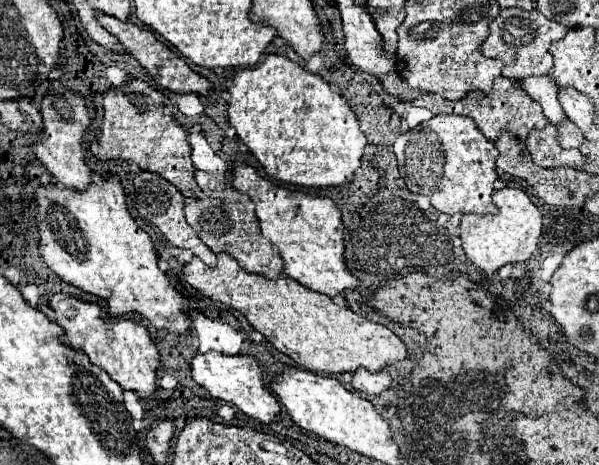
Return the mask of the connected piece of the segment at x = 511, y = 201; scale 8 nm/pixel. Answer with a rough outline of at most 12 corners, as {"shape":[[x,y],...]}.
{"shape":[[494,192],[494,214],[464,214],[466,256],[486,274],[528,260],[542,212],[526,192]]}

